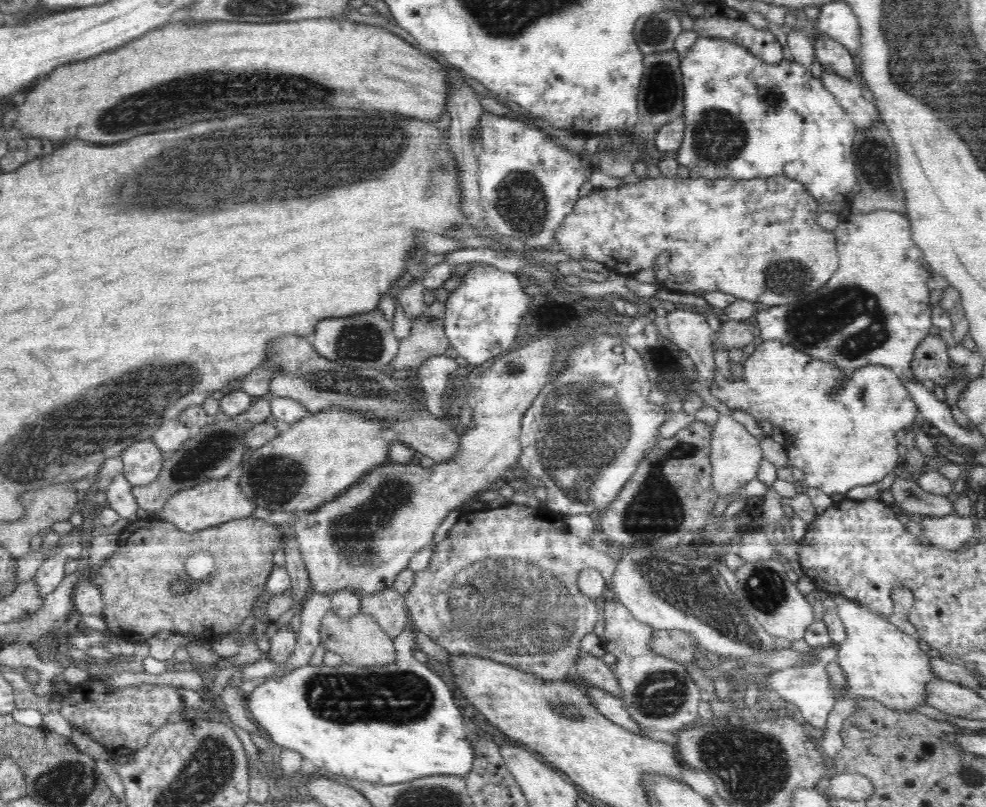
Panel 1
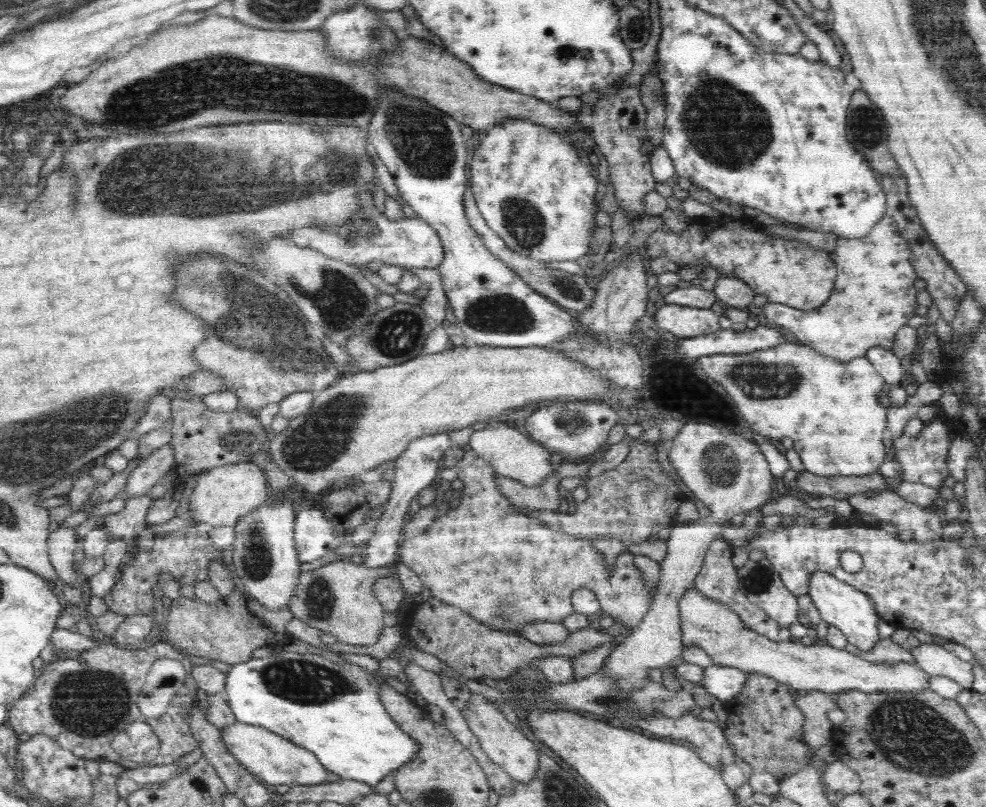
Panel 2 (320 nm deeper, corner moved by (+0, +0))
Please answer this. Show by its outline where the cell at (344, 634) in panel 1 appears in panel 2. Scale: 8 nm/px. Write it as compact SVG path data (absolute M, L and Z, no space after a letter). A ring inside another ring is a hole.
M333 561L321 567L300 571L297 588L293 592L291 612L309 627L334 634L334 641L360 646L372 646L384 628L385 611L375 598L373 584L377 578L396 576L393 566L366 567L350 561Z

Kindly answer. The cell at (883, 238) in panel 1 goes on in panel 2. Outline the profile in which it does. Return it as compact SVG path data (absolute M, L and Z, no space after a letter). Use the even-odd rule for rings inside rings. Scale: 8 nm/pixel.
M885 214L878 221L878 224L874 224L874 228L871 228L870 232L860 236L858 240L856 240L856 237L838 237L837 246L834 251L834 265L837 269L837 278L835 280L834 292L832 292L830 298L826 301L826 304L822 304L822 306L818 306L818 308L803 311L797 308L787 307L786 305L780 303L767 302L761 307L761 321L774 322L772 326L776 328L777 326L788 328L788 330L796 336L800 343L805 343L816 350L816 352L842 362L848 362L857 356L866 356L866 354L868 354L868 352L874 347L882 347L883 350L890 350L894 342L896 342L897 332L900 331L902 327L907 325L906 322L908 322L908 318L910 318L910 316L914 316L914 308L916 308L916 293L918 290L914 287L913 282L917 279L917 273L914 271L913 264L911 262L912 256L913 250L910 249L910 244L905 237L898 232L894 217Z

